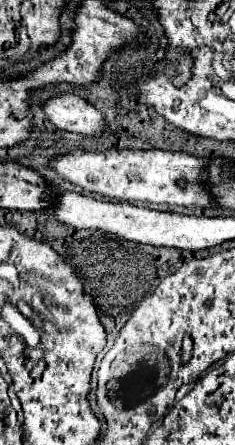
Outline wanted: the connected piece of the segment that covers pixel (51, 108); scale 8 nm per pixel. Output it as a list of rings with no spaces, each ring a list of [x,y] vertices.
[[[64,93],[60,97],[46,101],[44,113],[58,129],[70,133],[100,135],[106,129],[104,115],[94,105],[72,93]]]

